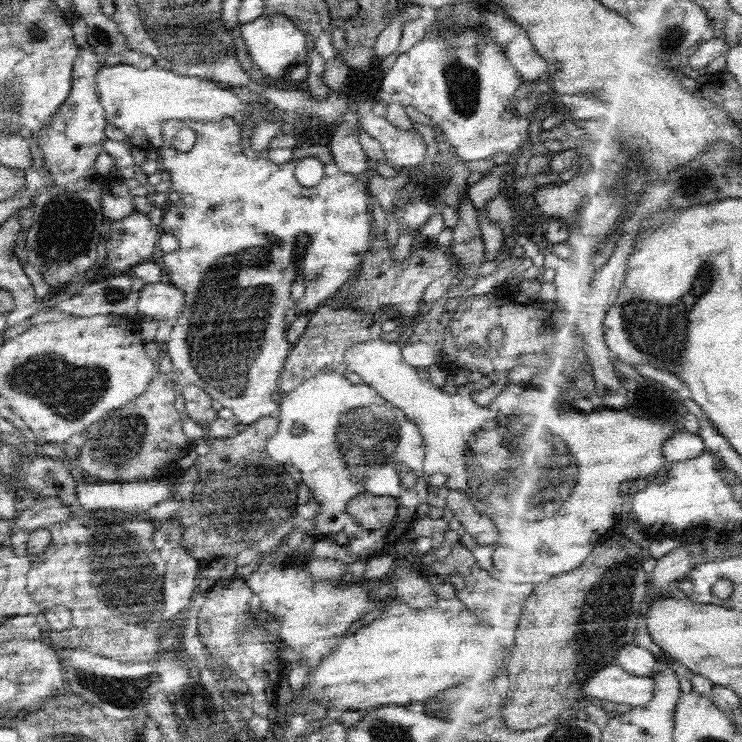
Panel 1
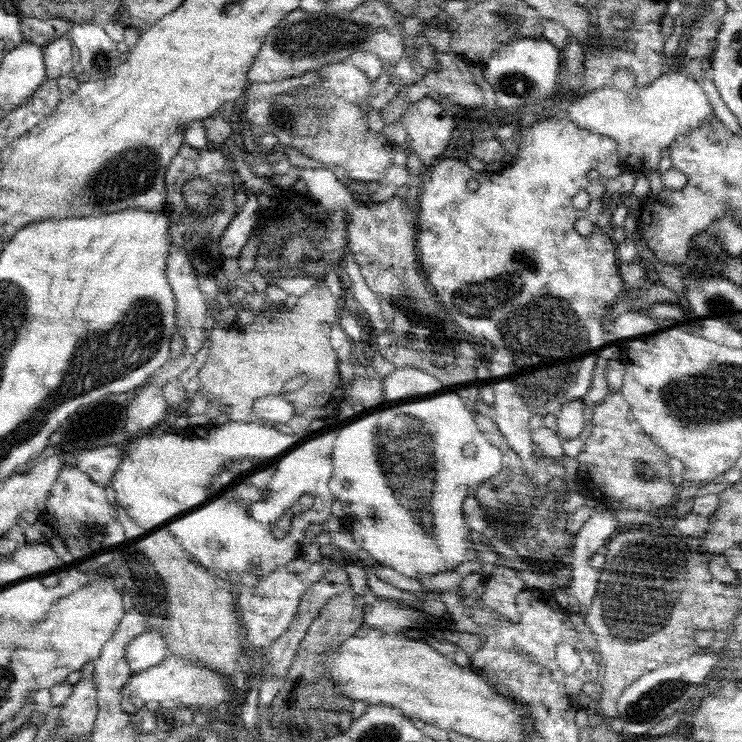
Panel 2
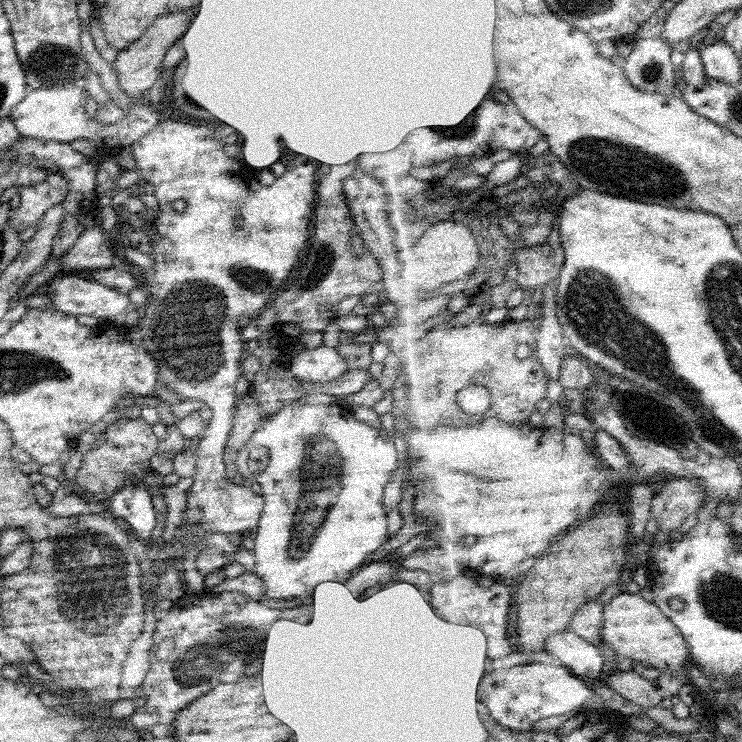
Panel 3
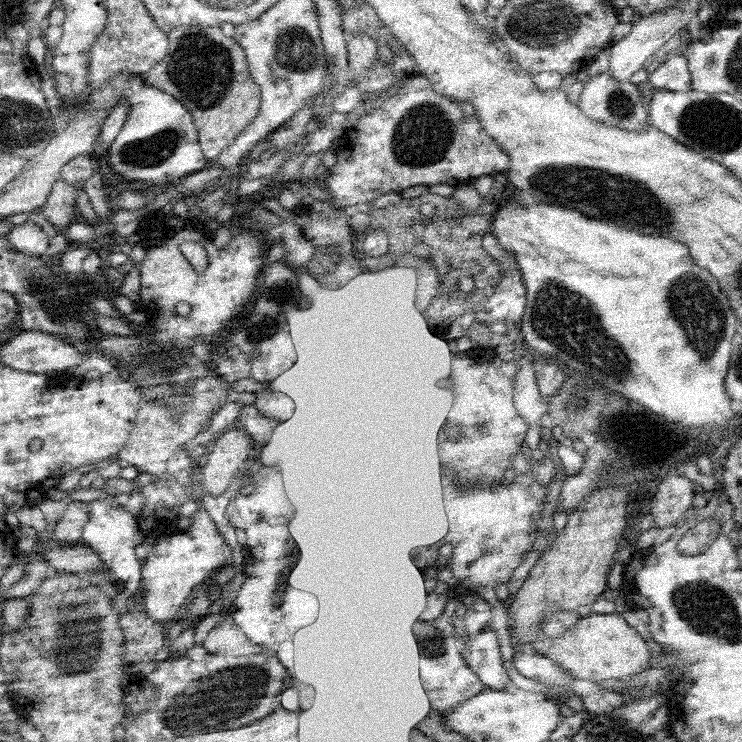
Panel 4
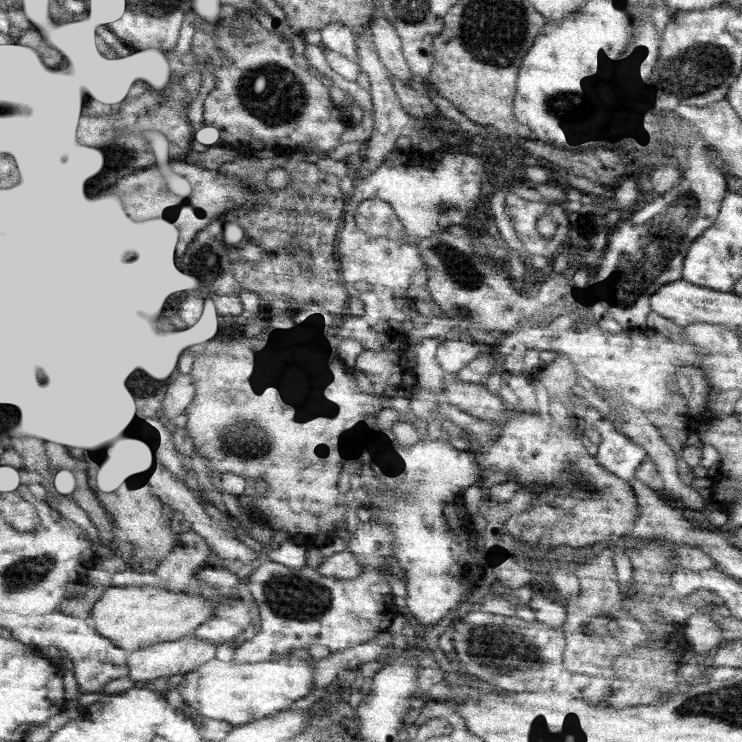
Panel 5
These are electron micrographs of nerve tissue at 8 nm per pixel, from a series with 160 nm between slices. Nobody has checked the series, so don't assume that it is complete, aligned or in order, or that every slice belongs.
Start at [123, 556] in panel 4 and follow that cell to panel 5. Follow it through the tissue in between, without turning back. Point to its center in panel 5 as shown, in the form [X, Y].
[618, 452]

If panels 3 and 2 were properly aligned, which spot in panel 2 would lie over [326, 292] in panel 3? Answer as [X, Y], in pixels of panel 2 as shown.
[413, 304]

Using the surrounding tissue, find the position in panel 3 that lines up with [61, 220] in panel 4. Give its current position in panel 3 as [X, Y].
[97, 165]

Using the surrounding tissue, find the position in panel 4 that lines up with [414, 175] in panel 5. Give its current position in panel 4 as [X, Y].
[291, 215]

